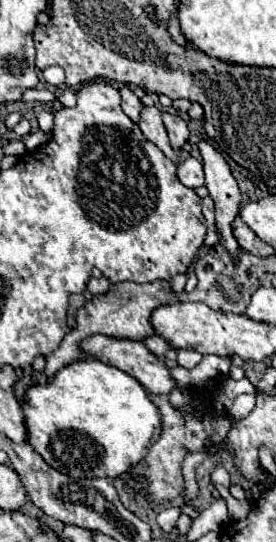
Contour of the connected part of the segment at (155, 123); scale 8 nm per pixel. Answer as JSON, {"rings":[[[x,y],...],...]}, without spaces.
{"rings":[[[144,106],[142,108],[142,116],[138,120],[138,126],[142,130],[142,134],[154,142],[170,160],[178,160],[178,156],[174,154],[174,150],[170,148],[168,144],[168,136],[166,136],[166,128],[162,124],[162,118],[160,118],[160,110],[154,108],[154,106]]]}

